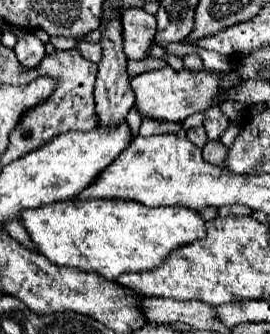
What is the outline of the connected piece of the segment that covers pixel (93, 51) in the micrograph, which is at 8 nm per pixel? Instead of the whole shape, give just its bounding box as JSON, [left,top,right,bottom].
[78,41,102,63]

